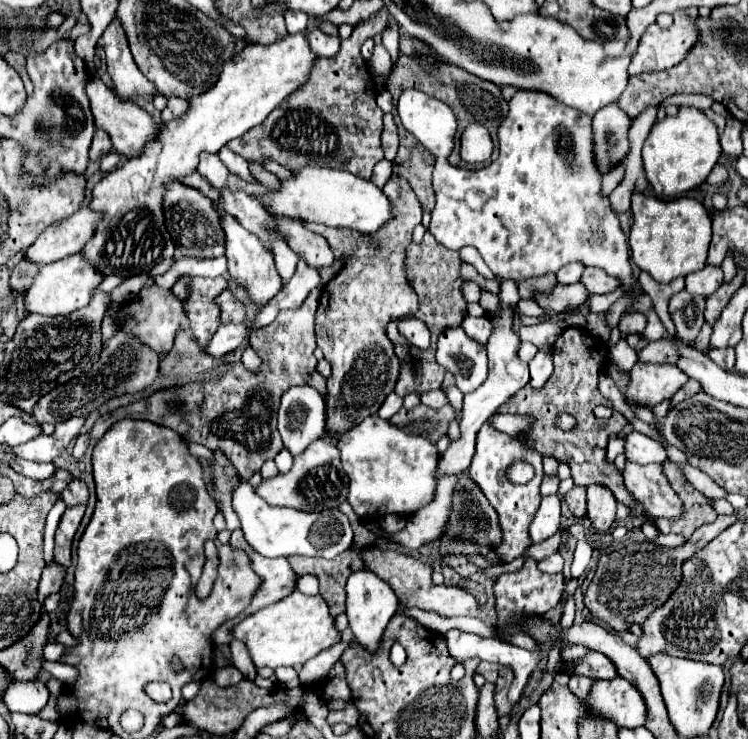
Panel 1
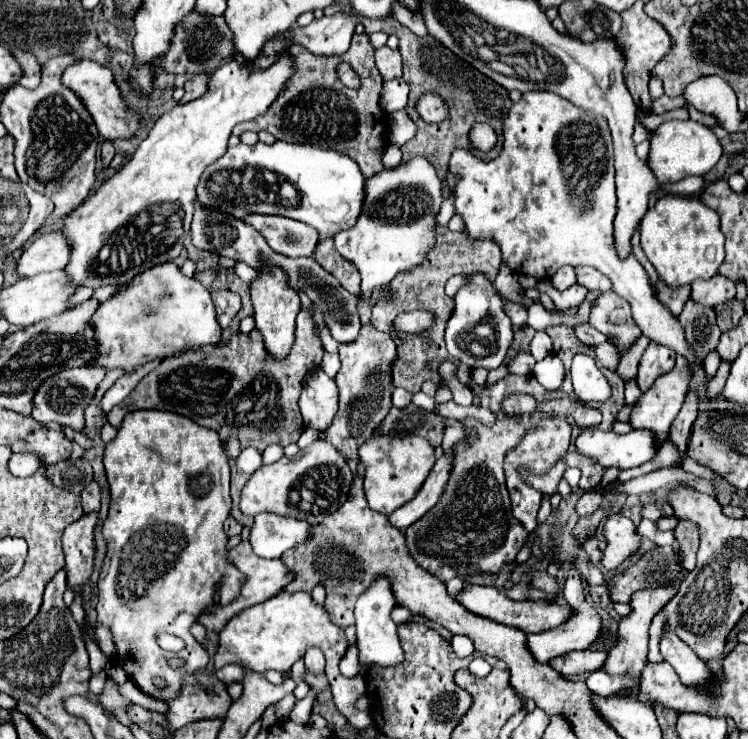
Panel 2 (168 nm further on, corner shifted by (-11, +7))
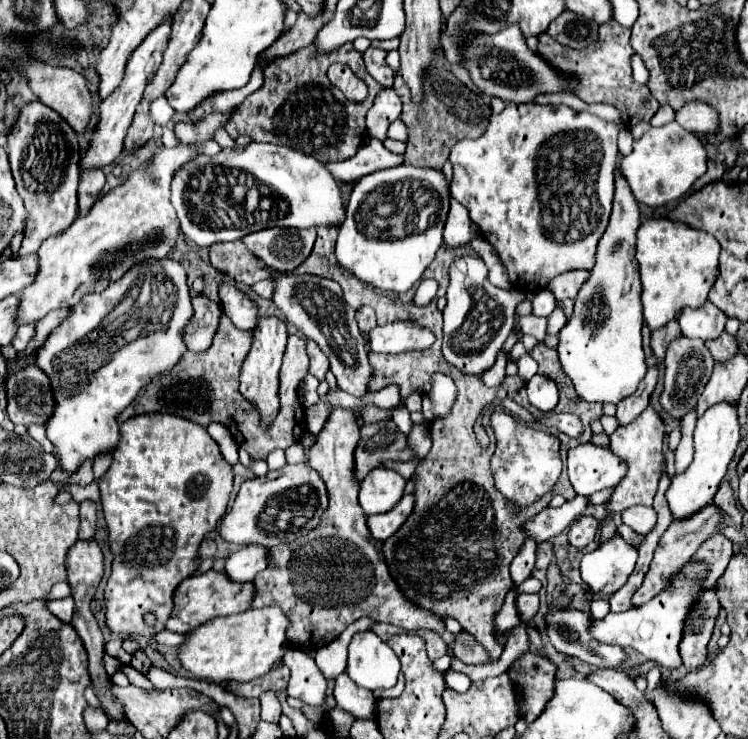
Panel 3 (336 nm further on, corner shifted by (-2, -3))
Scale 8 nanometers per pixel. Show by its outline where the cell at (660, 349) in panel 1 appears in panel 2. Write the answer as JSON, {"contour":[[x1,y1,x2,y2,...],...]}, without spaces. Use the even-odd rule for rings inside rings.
{"contour":[[650,342,650,346,646,348,646,352,640,358,640,368,638,368,638,376,636,376,636,384,638,384,640,392,646,392,658,376,662,376,674,368,674,356,676,354,670,348]]}

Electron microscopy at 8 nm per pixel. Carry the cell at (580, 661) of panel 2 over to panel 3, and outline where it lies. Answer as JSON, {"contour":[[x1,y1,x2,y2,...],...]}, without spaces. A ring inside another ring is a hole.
{"contour":[[529,652,513,664,509,676,513,684,521,688,521,716,527,718,527,722,533,722,555,694,557,666,549,658]]}

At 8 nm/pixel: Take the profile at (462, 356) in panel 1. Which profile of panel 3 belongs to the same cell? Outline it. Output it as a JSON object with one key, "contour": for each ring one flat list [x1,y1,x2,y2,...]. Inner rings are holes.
{"contour":[[463,256,451,264,451,282,447,288,447,306,443,310,443,356,463,374,483,374,493,368,511,328,515,326,515,308,525,300,517,290,501,290,487,280,483,260]]}

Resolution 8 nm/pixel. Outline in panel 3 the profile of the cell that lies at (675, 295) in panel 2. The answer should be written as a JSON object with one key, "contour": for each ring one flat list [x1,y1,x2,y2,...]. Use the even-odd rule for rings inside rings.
{"contour":[[675,318,669,320,665,326,657,328,657,330,651,334,651,348,653,348,655,358,647,358,647,364,649,364,649,366,655,364,657,358,663,358,663,356,665,356,665,348,667,348,667,344,669,344,675,336,679,336,679,322,677,322]]}

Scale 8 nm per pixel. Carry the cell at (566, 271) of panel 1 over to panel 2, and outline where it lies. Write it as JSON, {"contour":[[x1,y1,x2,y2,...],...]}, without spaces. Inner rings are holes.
{"contour":[[572,266,560,268,560,270,550,278,550,284,552,284,556,290,568,290,572,284,576,284,574,268,572,268]]}

